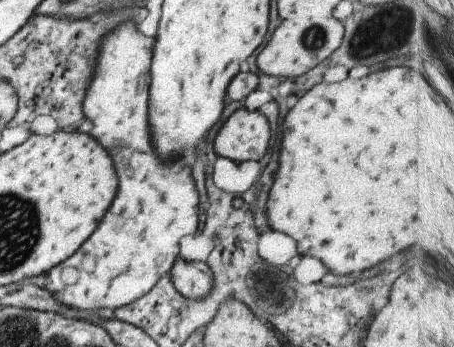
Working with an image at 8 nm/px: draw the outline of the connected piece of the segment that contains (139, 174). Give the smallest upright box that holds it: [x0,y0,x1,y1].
[43,21,198,311]

